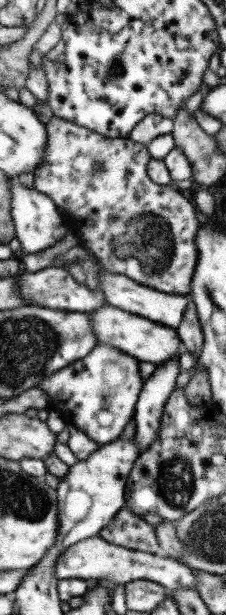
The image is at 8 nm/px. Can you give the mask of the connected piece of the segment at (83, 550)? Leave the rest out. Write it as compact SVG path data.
M99 535L82 539L64 549L56 557L52 571L57 580L93 579L96 582L106 581L118 586L123 586L132 580L150 580L169 591L188 589L197 592L197 580L193 570L180 564L178 560L164 557L160 553L145 553L119 547L102 540Z

